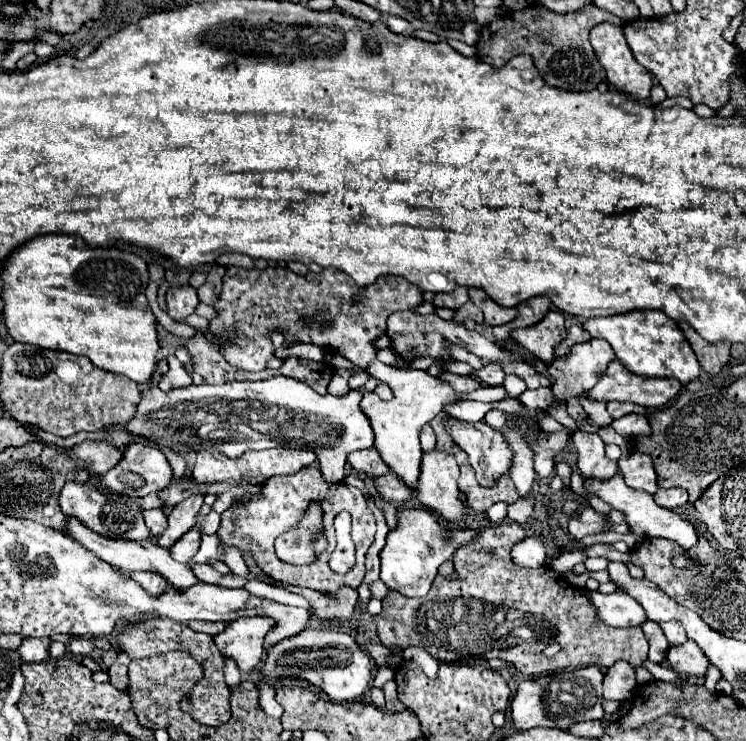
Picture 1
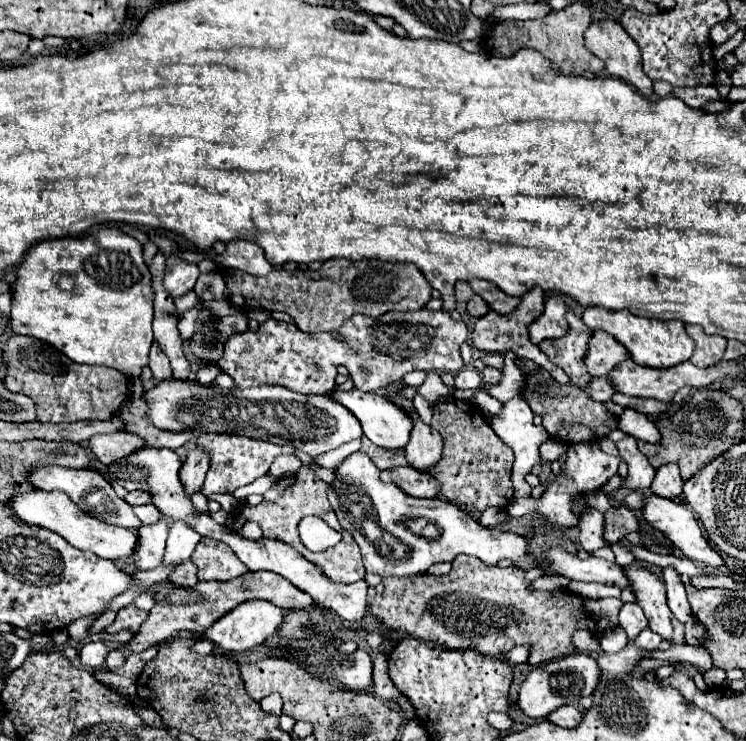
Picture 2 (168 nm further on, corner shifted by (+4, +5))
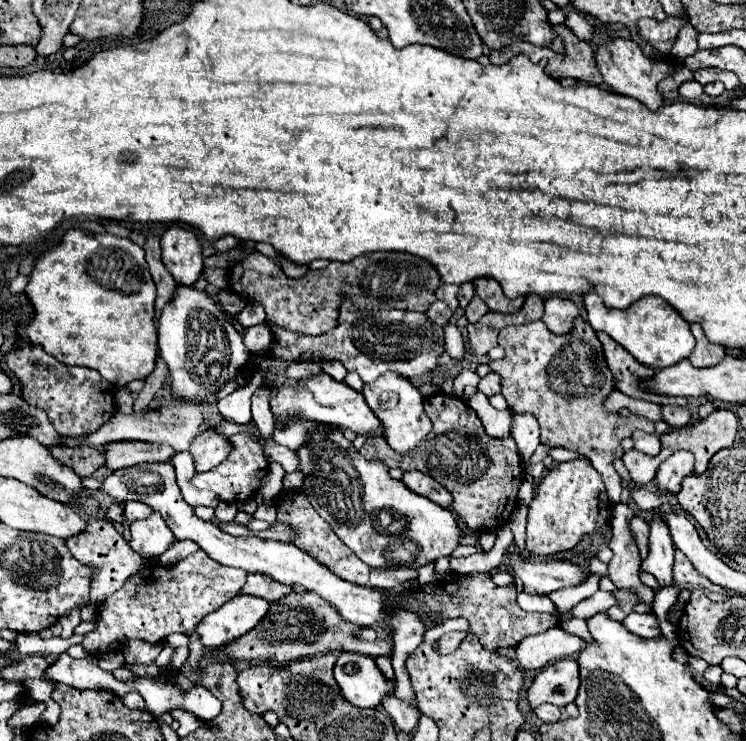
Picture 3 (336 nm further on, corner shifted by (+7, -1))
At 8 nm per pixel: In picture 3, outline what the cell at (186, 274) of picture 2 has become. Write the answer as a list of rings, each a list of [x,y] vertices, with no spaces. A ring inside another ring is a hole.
[[[172,226],[162,236],[162,262],[176,284],[192,286],[202,274],[202,252],[194,232]]]

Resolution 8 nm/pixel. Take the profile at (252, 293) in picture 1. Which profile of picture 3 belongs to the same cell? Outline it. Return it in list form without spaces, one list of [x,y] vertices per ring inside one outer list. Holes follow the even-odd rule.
[[[254,250],[242,264],[238,264],[230,270],[230,288],[234,292],[238,292],[244,298],[250,298],[250,302],[262,304],[266,310],[268,322],[278,324],[278,326],[292,330],[296,334],[302,334],[302,336],[320,336],[320,334],[336,328],[338,310],[346,298],[352,298],[352,302],[358,310],[400,308],[400,310],[426,312],[434,302],[434,292],[438,286],[440,286],[440,276],[426,260],[420,260],[420,258],[402,254],[402,252],[372,252],[372,254],[364,254],[348,264],[330,262],[322,270],[308,270],[302,278],[288,278],[270,258],[266,258],[264,254]]]

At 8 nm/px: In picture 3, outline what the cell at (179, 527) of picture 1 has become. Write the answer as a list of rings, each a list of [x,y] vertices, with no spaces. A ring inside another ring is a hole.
[[[212,430],[198,434],[196,440],[192,440],[190,444],[190,454],[194,458],[196,472],[206,472],[214,468],[228,456],[228,452],[230,452],[230,444],[226,436],[220,436]]]

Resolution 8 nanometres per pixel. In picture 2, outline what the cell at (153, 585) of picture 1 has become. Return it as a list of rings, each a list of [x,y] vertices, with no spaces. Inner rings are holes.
[[[159,518],[159,522],[135,530],[135,534],[139,534],[139,546],[135,546],[137,550],[133,560],[141,570],[161,566],[165,554],[167,530],[169,530],[169,522],[165,518]]]

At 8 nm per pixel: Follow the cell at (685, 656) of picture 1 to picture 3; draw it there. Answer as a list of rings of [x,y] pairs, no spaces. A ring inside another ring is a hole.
[[[618,504],[612,510],[610,522],[614,528],[614,536],[612,536],[610,548],[614,552],[614,558],[608,564],[608,578],[616,584],[616,588],[634,590],[638,602],[652,606],[656,590],[642,584],[642,580],[640,580],[642,558],[630,536],[630,530],[628,530],[628,520],[632,516],[634,516],[634,510],[626,504]]]

